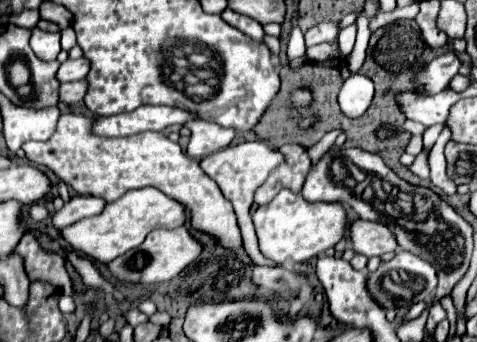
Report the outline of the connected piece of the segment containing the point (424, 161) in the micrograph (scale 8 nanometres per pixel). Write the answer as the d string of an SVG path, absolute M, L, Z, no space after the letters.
M420 152L416 162L412 164L412 172L420 178L430 178L430 166L428 166L428 152Z

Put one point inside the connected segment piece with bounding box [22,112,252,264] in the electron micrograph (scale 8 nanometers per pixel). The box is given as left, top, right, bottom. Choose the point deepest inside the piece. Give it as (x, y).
(94, 166)

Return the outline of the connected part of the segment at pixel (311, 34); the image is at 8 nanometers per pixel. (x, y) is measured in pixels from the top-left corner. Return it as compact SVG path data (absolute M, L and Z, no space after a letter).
M320 22L306 32L306 46L316 46L322 42L332 42L338 38L340 24L338 22Z

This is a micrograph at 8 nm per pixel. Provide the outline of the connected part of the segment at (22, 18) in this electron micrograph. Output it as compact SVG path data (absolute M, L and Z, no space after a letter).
M24 9L20 14L12 14L9 23L23 28L33 28L40 20L37 9Z

